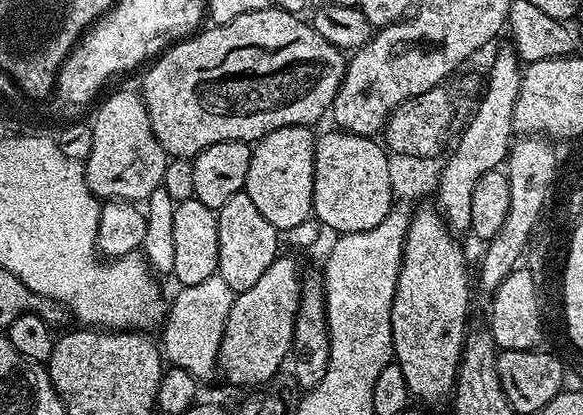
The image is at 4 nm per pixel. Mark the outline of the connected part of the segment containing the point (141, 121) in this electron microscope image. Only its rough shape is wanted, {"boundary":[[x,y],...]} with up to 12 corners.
{"boundary":[[115,91],[83,165],[99,200],[144,203],[170,161],[144,97]]}

